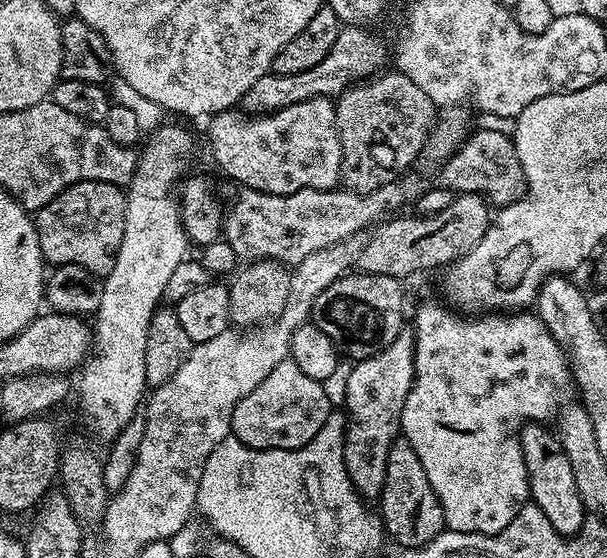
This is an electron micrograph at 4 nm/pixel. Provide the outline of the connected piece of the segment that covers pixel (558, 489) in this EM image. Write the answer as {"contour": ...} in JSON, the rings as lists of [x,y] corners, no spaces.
{"contour":[[[525,425],[518,431],[522,457],[526,461],[528,493],[531,502],[542,509],[542,513],[546,513],[546,521],[554,525],[556,532],[571,537],[584,527],[586,508],[578,493],[578,485],[574,485],[574,469],[570,469],[570,457],[566,457],[557,432],[548,429],[544,425]]]}

